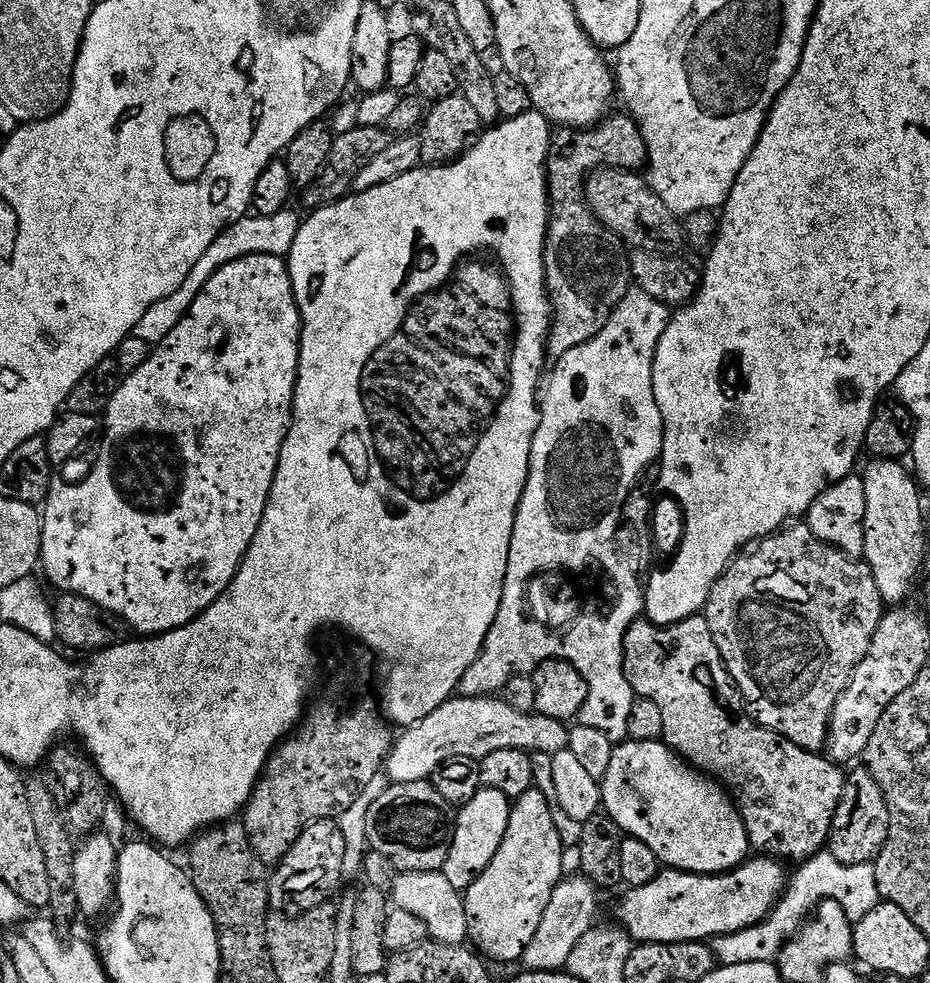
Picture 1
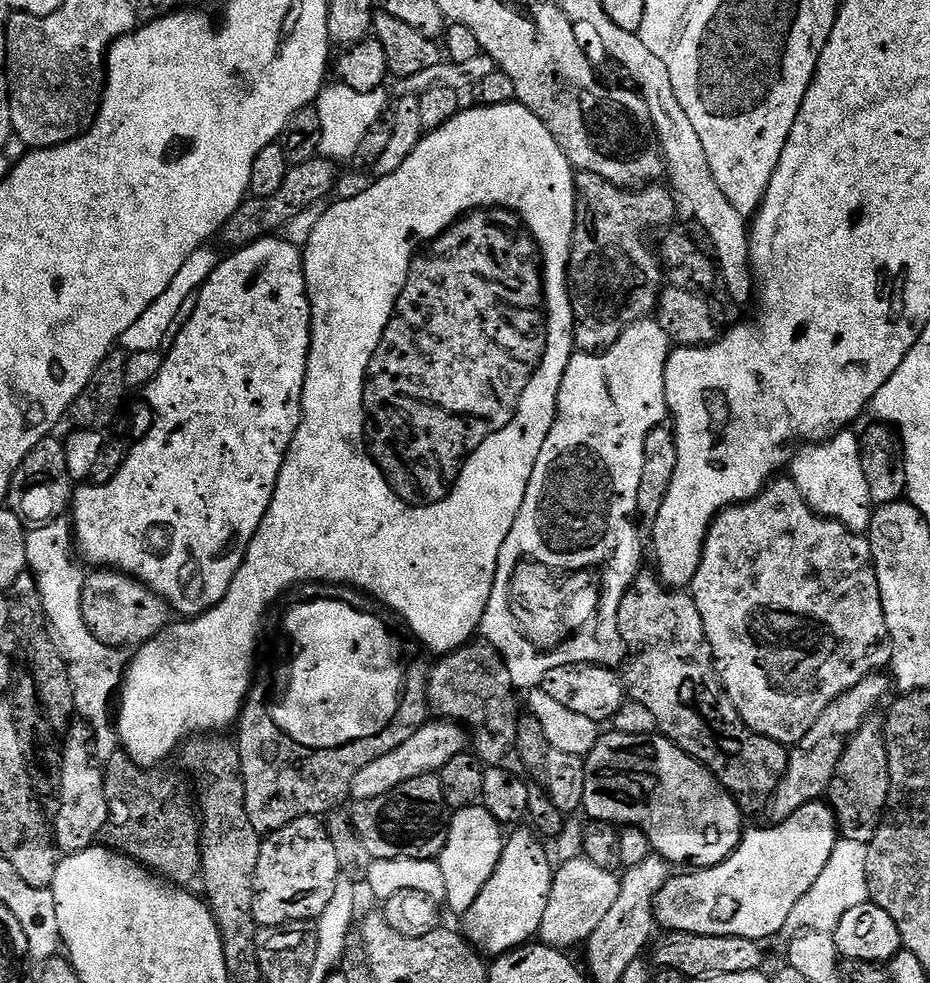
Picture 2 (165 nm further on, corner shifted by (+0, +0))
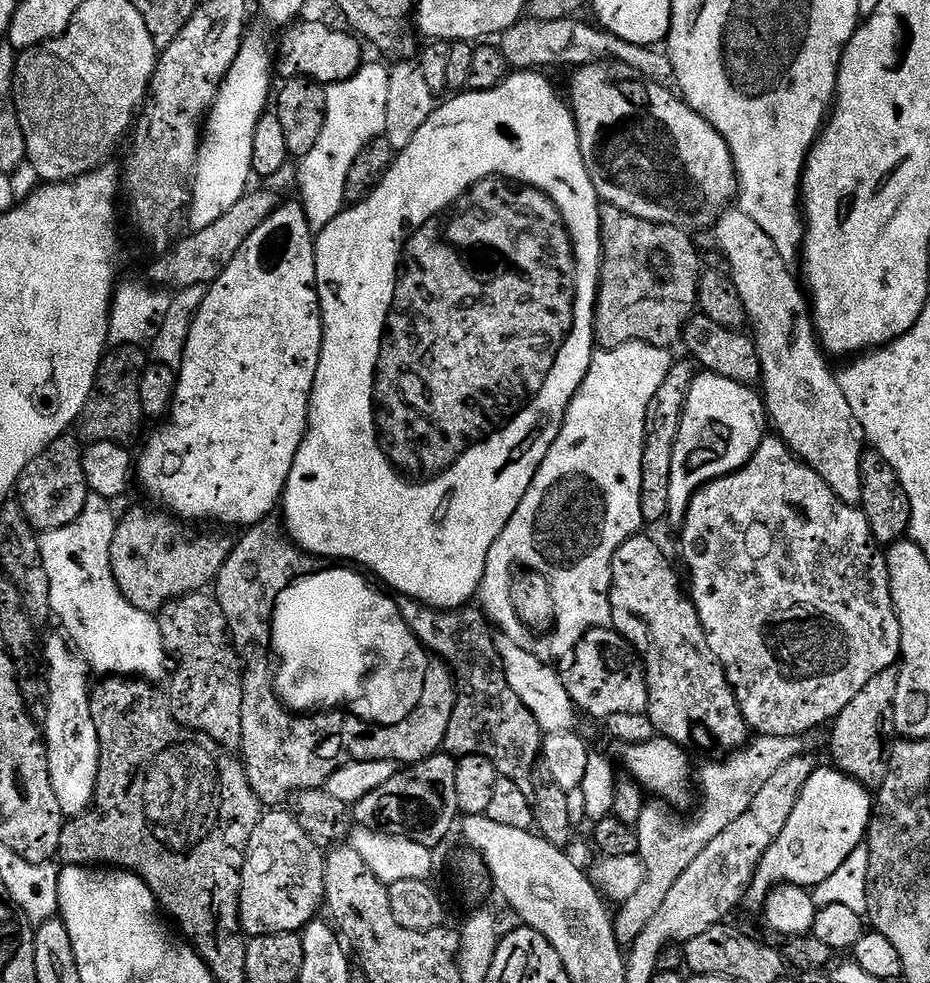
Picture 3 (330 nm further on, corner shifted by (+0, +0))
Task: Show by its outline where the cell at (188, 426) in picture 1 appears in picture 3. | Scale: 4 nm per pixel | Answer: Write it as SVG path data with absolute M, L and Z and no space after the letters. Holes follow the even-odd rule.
M299 202L281 203L274 214L234 254L234 262L222 270L222 274L212 284L207 285L204 301L188 328L188 337L184 340L184 357L178 363L176 393L172 399L172 410L159 425L160 429L144 444L144 453L138 456L138 484L148 491L153 505L179 518L188 520L217 520L220 524L237 524L240 530L257 524L260 520L269 519L272 512L277 511L281 503L284 487L290 478L290 470L294 466L294 458L298 454L298 446L302 446L302 438L308 429L308 407L312 397L314 378L320 361L320 351L324 341L324 323L320 317L320 299L316 293L316 241L314 233L306 222L304 207Z

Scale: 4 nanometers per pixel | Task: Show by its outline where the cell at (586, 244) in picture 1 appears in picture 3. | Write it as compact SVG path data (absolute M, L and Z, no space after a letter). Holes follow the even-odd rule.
M604 204L600 210L600 288L596 292L596 344L601 349L617 348L630 342L646 342L655 348L671 349L672 344L679 345L684 335L684 327L689 320L698 312L698 301L700 299L700 268L701 253L698 251L695 239L685 229L675 228L669 224L655 224L642 218L634 218L634 214L626 214L618 210L618 206Z

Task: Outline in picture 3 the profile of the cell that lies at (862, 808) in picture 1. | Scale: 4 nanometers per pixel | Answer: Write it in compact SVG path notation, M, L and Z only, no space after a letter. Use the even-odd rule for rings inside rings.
M895 667L874 674L862 690L851 700L846 710L839 712L831 721L832 760L839 772L854 778L863 788L879 790L888 773L888 754L892 751L896 736L894 722L894 698L898 695L899 671Z

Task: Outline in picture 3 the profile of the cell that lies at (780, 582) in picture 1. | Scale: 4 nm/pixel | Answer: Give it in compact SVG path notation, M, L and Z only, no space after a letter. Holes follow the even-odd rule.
M765 435L764 441L758 446L758 450L750 458L750 462L746 462L746 466L742 466L737 472L731 472L728 476L723 476L717 480L711 480L709 484L700 488L693 496L688 513L684 515L684 523L679 529L680 532L680 548L684 551L684 564L692 571L692 588L690 587L690 599L698 618L702 622L702 630L708 636L708 645L710 650L723 666L724 671L728 674L728 681L736 695L738 706L744 715L744 721L748 723L749 729L753 733L761 736L799 736L803 737L804 732L812 732L819 724L827 725L835 720L837 714L842 710L846 710L846 706L850 706L851 700L858 694L858 690L862 690L862 686L866 686L866 682L870 682L870 678L874 678L874 674L882 674L882 670L893 667L900 658L900 623L898 622L898 614L896 607L892 601L890 594L890 578L888 577L888 562L885 553L882 551L881 545L877 544L872 538L872 531L866 522L863 511L857 505L842 502L842 498L838 498L838 494L834 494L834 490L830 490L830 486L826 486L826 482L822 482L820 475L814 471L812 467L805 464L799 456L793 456L790 449L784 445L784 441L779 435Z

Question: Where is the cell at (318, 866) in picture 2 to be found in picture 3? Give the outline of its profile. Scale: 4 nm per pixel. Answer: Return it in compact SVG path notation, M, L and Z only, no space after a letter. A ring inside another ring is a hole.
M291 811L268 812L260 817L254 834L250 834L250 846L246 850L242 870L242 890L240 891L240 926L245 937L269 936L283 932L299 933L311 920L317 919L316 912L325 903L324 861L325 853L321 845L308 837L306 830L298 826Z

